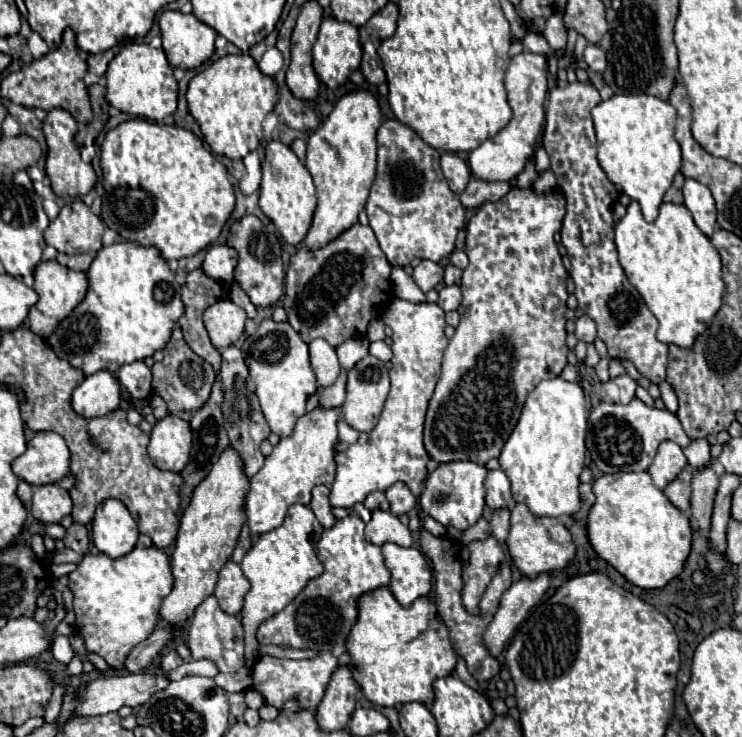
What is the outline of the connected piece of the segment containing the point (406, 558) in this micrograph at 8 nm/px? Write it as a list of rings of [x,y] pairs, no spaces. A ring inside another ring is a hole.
[[[385,543],[381,551],[393,575],[393,595],[403,607],[431,591],[431,567],[419,549]]]

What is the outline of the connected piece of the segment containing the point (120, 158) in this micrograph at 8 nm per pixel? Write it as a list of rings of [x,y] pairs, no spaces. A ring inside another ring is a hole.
[[[131,119],[117,125],[107,131],[101,145],[101,171],[105,189],[101,219],[127,241],[157,247],[167,261],[191,257],[213,245],[235,207],[235,191],[227,167],[203,147],[199,137],[181,127],[161,127],[145,119]]]

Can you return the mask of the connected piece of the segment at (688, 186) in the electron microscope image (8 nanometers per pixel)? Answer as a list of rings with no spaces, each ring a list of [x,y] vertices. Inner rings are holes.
[[[687,179],[683,185],[683,197],[685,197],[685,207],[691,211],[697,227],[707,237],[711,237],[715,231],[715,225],[717,225],[715,201],[713,201],[711,191],[705,185],[701,185],[699,181]]]

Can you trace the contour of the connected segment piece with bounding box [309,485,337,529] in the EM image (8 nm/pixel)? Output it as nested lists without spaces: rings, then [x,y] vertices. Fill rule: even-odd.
[[[317,485],[317,487],[313,489],[313,499],[311,499],[309,507],[313,509],[315,517],[319,519],[319,523],[321,523],[325,529],[329,529],[329,527],[335,525],[337,519],[335,519],[333,511],[331,511],[331,503],[329,503],[329,487]]]

